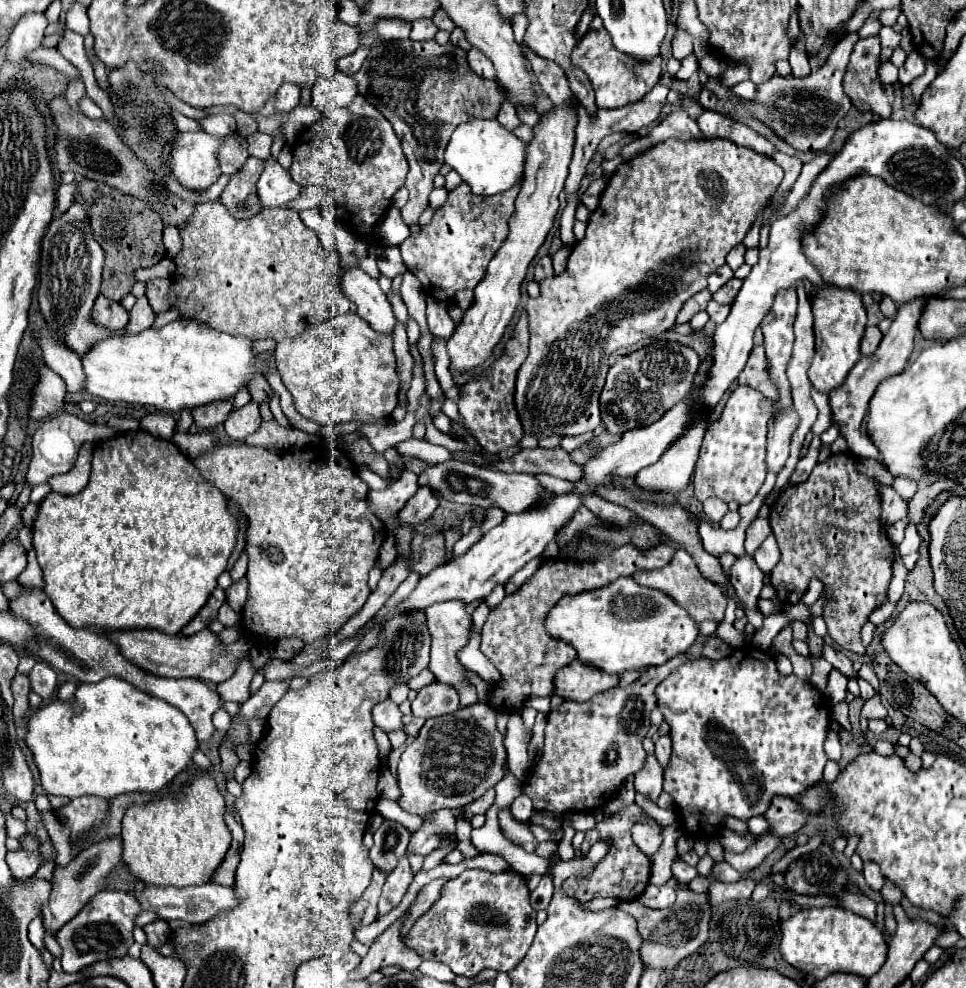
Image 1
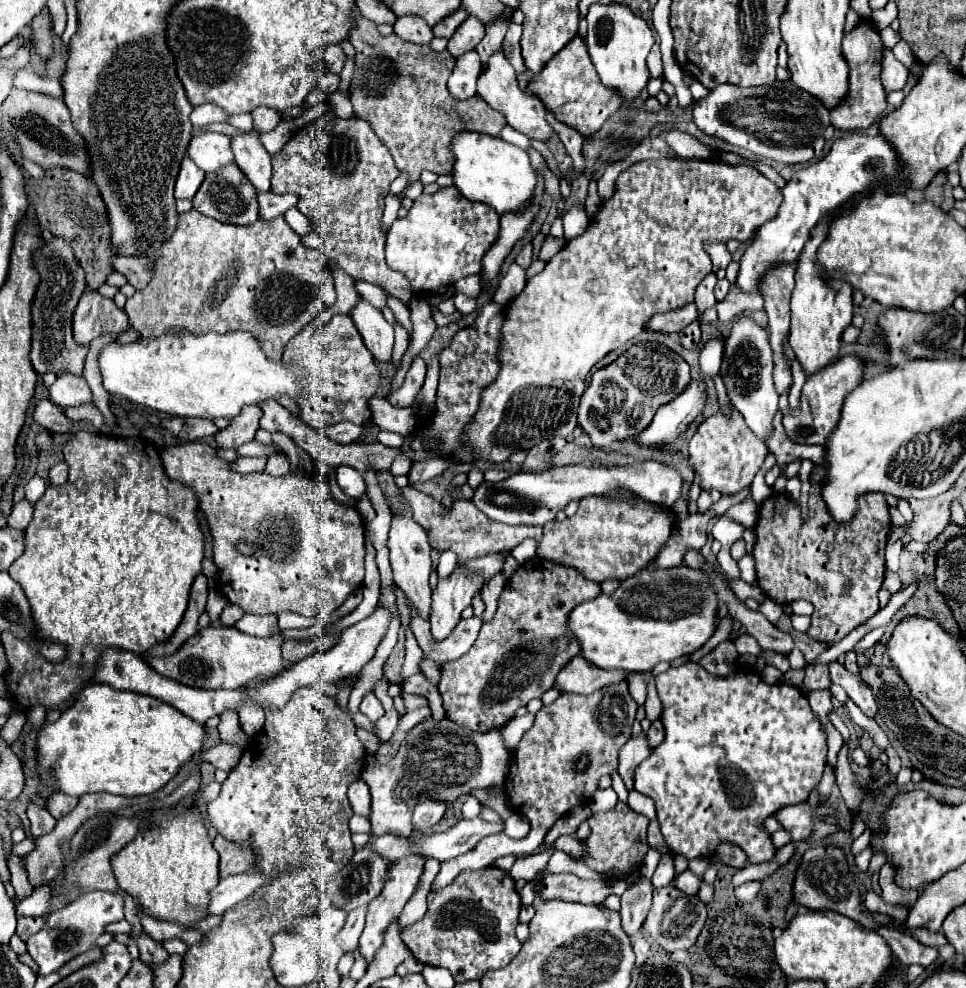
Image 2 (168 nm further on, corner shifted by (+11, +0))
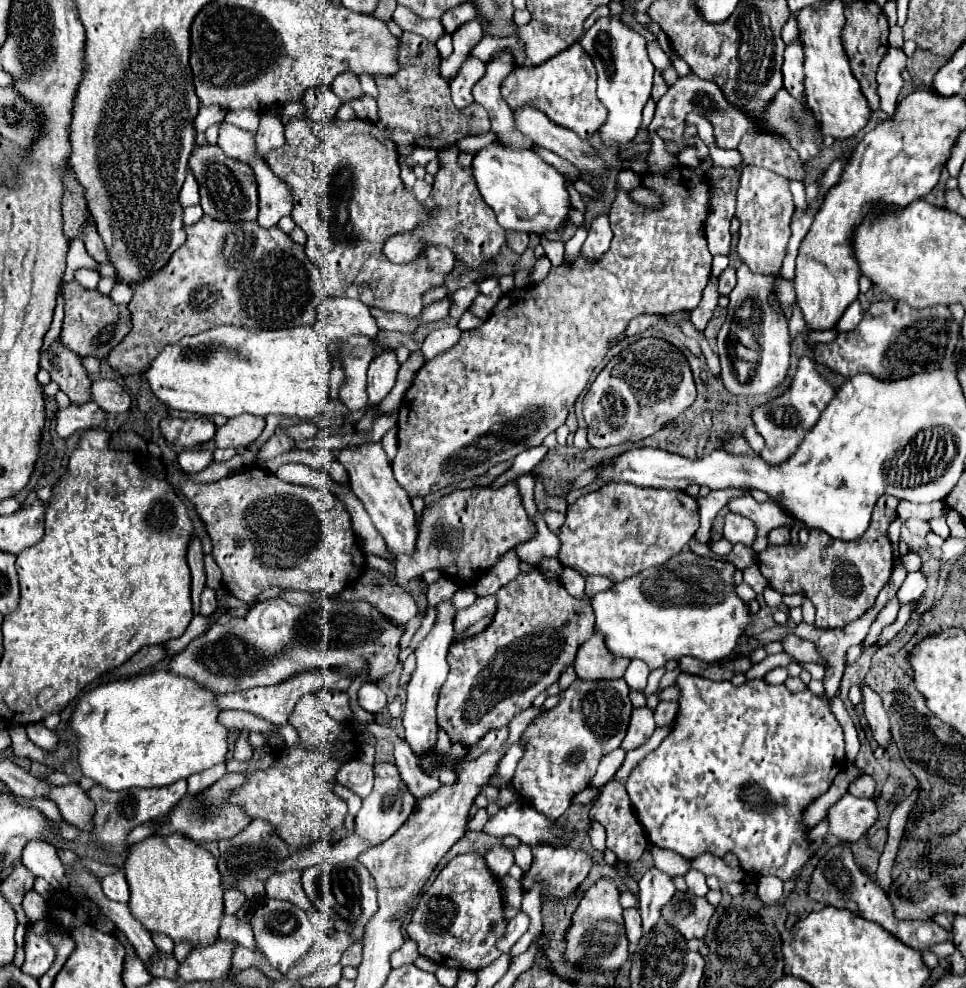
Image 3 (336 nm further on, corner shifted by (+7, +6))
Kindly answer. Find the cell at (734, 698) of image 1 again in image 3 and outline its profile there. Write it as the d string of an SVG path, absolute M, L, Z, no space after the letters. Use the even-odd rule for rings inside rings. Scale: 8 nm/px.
M678 675L676 685L680 687L682 695L680 695L680 701L678 701L680 711L678 711L678 717L674 721L674 729L658 745L658 749L654 749L650 755L646 755L630 771L630 777L626 781L628 797L632 801L632 807L636 809L638 821L642 823L642 827L648 835L648 843L652 843L656 847L662 847L662 849L676 851L684 859L694 859L702 853L714 853L718 857L724 857L726 853L732 853L732 855L738 857L740 867L742 867L744 873L754 873L754 875L760 875L760 877L762 875L774 875L782 881L796 881L798 875L800 875L800 869L814 855L812 841L808 837L810 827L802 825L800 819L802 819L806 807L830 789L834 777L844 767L844 759L846 759L844 757L844 733L842 733L840 723L830 713L828 703L822 701L818 695L814 695L808 689L800 691L800 693L790 693L786 689L786 685L770 687L764 681L748 681L740 687L734 687L730 681L716 683L716 681L708 681L708 679L700 679L700 677L692 677L692 675Z

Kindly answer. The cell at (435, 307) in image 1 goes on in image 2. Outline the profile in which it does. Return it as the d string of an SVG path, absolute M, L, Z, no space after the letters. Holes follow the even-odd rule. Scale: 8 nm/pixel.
M457 293L453 297L453 300L456 310L462 313L462 315L468 315L468 313L472 313L476 309L476 301L474 299L468 299L468 297L464 297L460 293Z

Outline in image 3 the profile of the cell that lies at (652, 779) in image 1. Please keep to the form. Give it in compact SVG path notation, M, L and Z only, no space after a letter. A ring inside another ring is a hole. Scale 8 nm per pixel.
M648 707L634 709L634 711L632 711L632 717L630 717L628 733L626 733L624 743L622 743L622 749L624 749L624 751L630 751L630 749L640 747L640 745L654 733L654 729L656 729L654 711L648 709Z

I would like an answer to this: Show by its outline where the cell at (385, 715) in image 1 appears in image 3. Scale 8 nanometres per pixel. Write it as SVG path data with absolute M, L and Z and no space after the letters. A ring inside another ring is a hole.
M364 683L358 689L358 705L368 713L380 713L386 707L386 693L376 683Z

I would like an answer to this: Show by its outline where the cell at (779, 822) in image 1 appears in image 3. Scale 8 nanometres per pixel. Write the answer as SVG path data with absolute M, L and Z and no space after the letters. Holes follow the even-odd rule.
M846 793L826 815L830 823L830 833L840 841L858 841L876 821L878 809L872 799L858 799Z

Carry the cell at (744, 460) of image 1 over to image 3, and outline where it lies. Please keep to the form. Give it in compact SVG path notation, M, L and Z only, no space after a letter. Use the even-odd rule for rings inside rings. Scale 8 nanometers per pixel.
M736 435L732 441L724 441L724 445L720 445L720 447L722 447L722 449L726 449L726 451L732 451L732 453L742 453L742 455L754 453L754 451L748 447L746 439L744 439L744 437L740 437L740 435Z

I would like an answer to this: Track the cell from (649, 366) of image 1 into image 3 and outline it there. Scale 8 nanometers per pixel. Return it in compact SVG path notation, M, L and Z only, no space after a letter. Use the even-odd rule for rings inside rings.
M638 339L606 363L584 397L588 443L602 449L652 437L680 417L694 399L696 387L682 351L662 339Z

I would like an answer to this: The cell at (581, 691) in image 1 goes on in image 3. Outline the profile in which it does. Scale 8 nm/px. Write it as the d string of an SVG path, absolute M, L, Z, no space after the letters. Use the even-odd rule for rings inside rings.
M594 631L594 635L580 645L580 651L574 659L574 669L578 679L594 681L594 679L620 679L624 677L630 665L628 657L612 655L606 647L604 635Z

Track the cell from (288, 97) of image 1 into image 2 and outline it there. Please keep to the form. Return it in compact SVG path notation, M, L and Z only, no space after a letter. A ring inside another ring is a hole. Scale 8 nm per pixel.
M258 107L252 111L252 117L254 117L254 127L260 129L262 133L266 131L272 131L278 123L280 123L280 113L272 107Z

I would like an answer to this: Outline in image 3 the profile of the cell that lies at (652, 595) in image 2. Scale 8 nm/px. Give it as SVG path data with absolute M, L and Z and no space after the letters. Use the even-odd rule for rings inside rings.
M686 549L680 555L668 559L668 563L628 577L616 583L612 591L594 595L592 609L596 615L596 629L604 633L606 645L614 655L642 659L650 669L664 667L670 659L680 659L684 655L706 663L720 661L734 651L738 639L754 623L748 605L734 591L734 571L736 569L730 563L700 557Z

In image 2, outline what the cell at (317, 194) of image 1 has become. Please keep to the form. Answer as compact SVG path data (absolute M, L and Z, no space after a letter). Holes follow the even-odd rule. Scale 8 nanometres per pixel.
M262 193L258 195L258 203L260 203L260 217L262 219L272 219L278 215L284 215L290 207L294 207L298 203L298 197L294 193L286 193L286 195L276 195L276 193Z

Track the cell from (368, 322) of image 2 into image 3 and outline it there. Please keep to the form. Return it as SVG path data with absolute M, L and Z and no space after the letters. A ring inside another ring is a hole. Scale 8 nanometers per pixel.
M384 351L368 367L368 405L378 405L394 387L398 373L396 353Z

